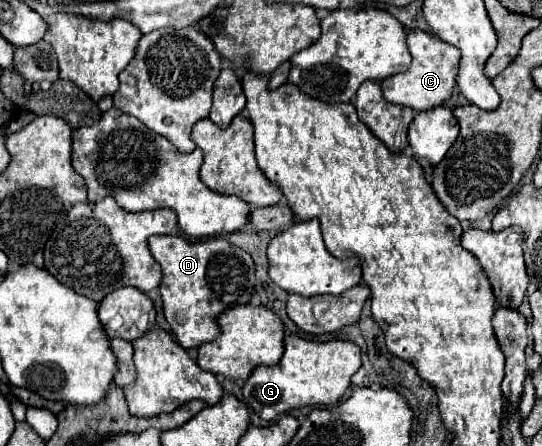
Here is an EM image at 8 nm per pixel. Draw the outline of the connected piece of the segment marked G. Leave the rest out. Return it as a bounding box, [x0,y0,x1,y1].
[243,336,361,420]

